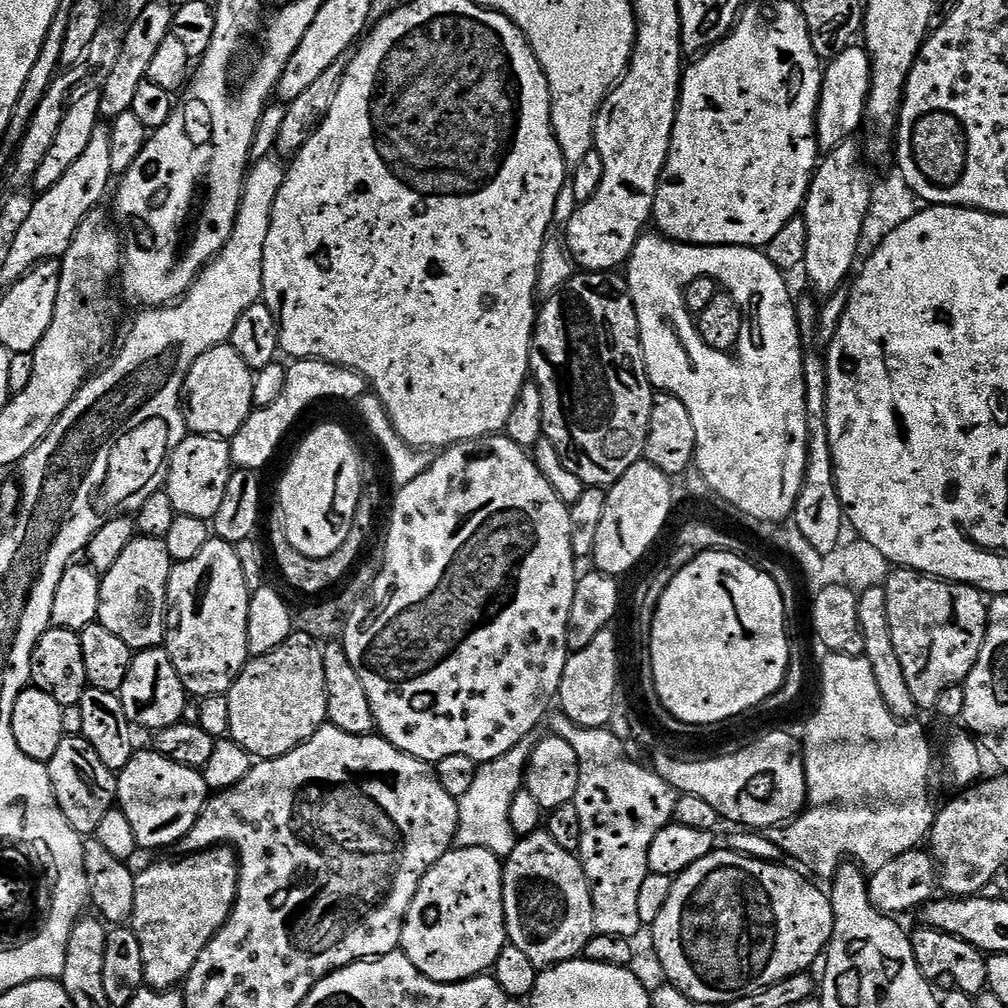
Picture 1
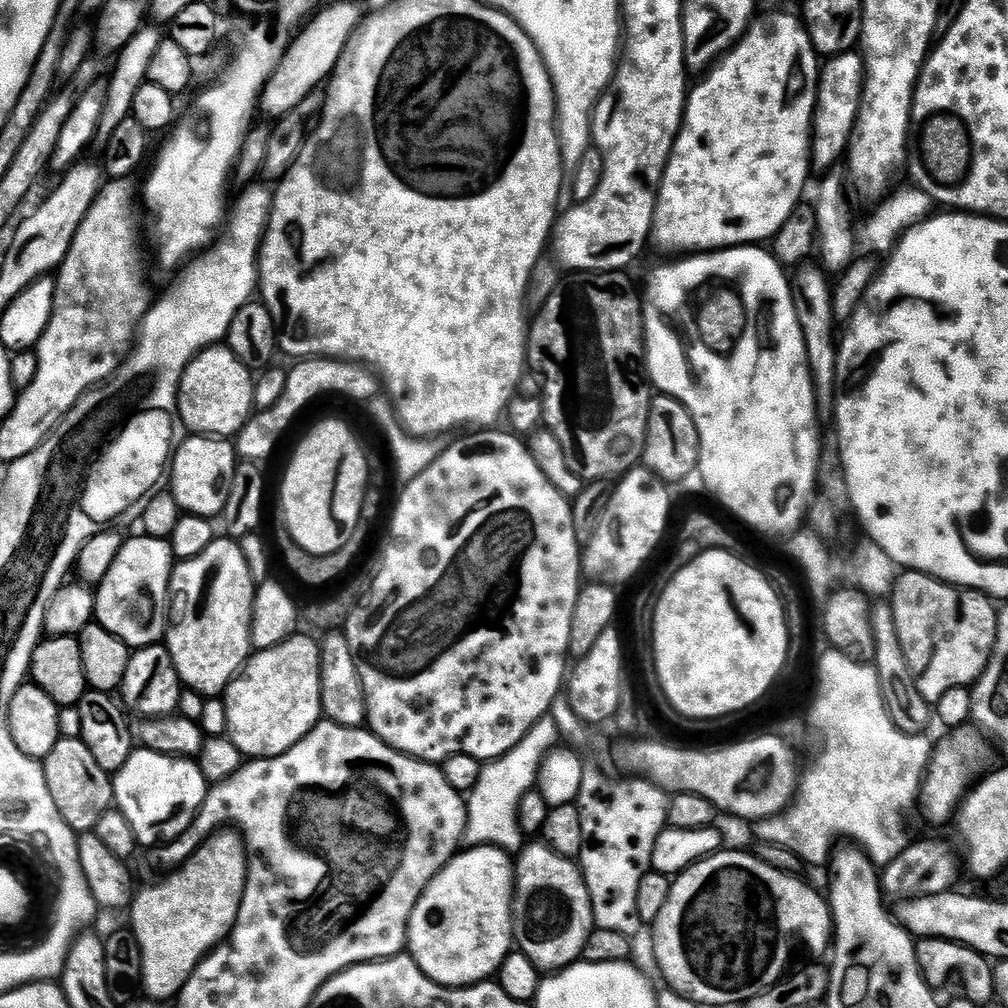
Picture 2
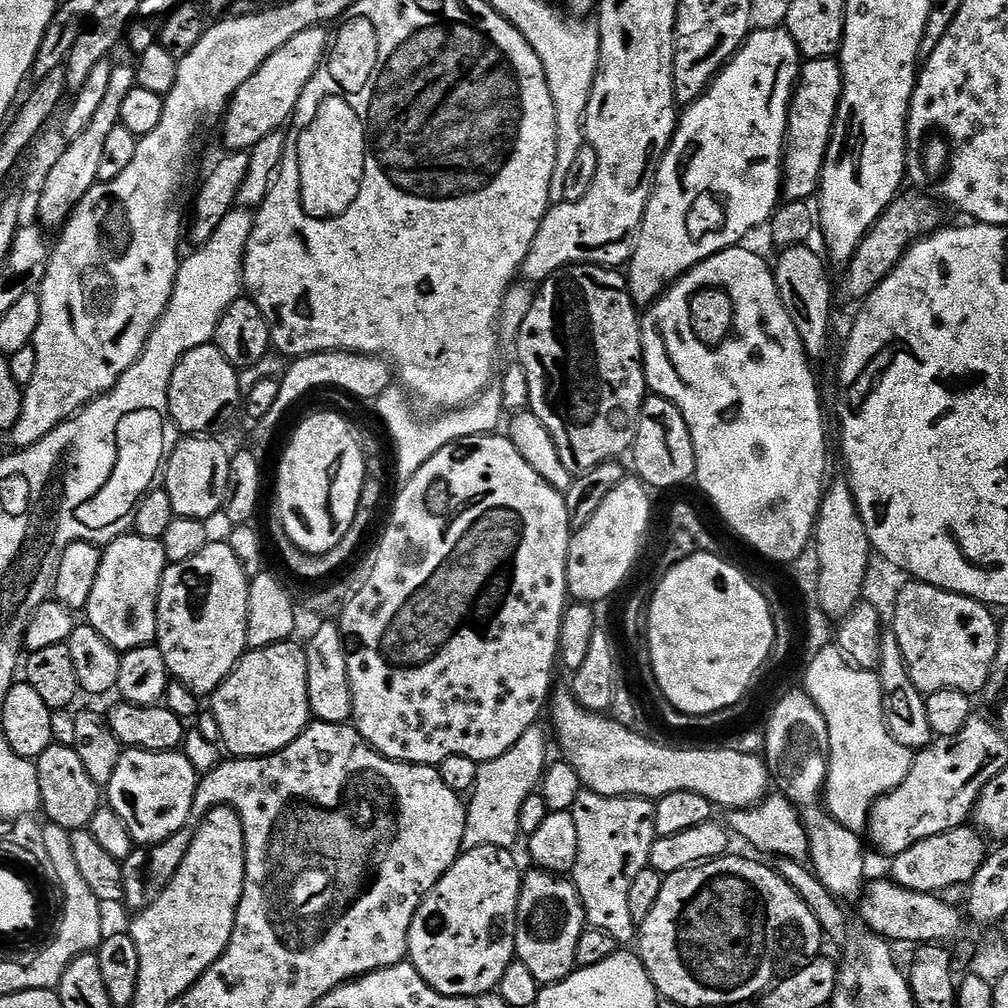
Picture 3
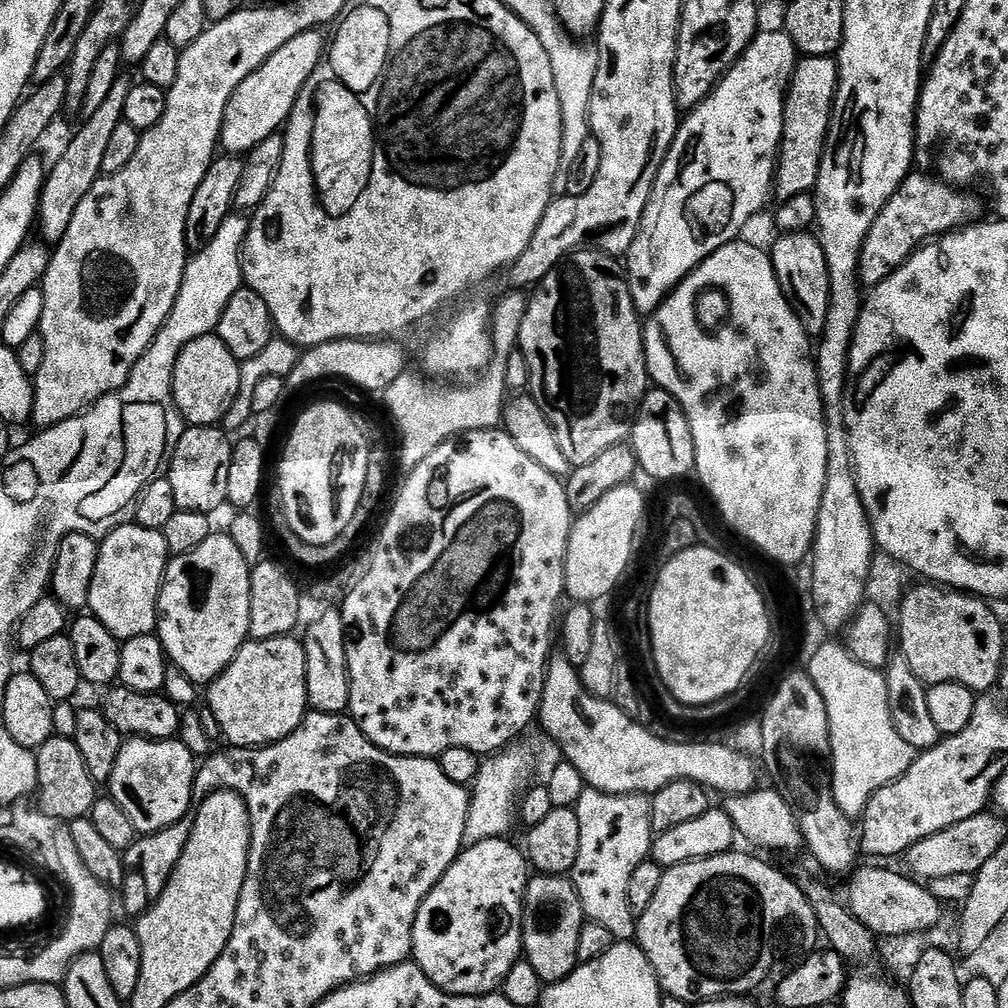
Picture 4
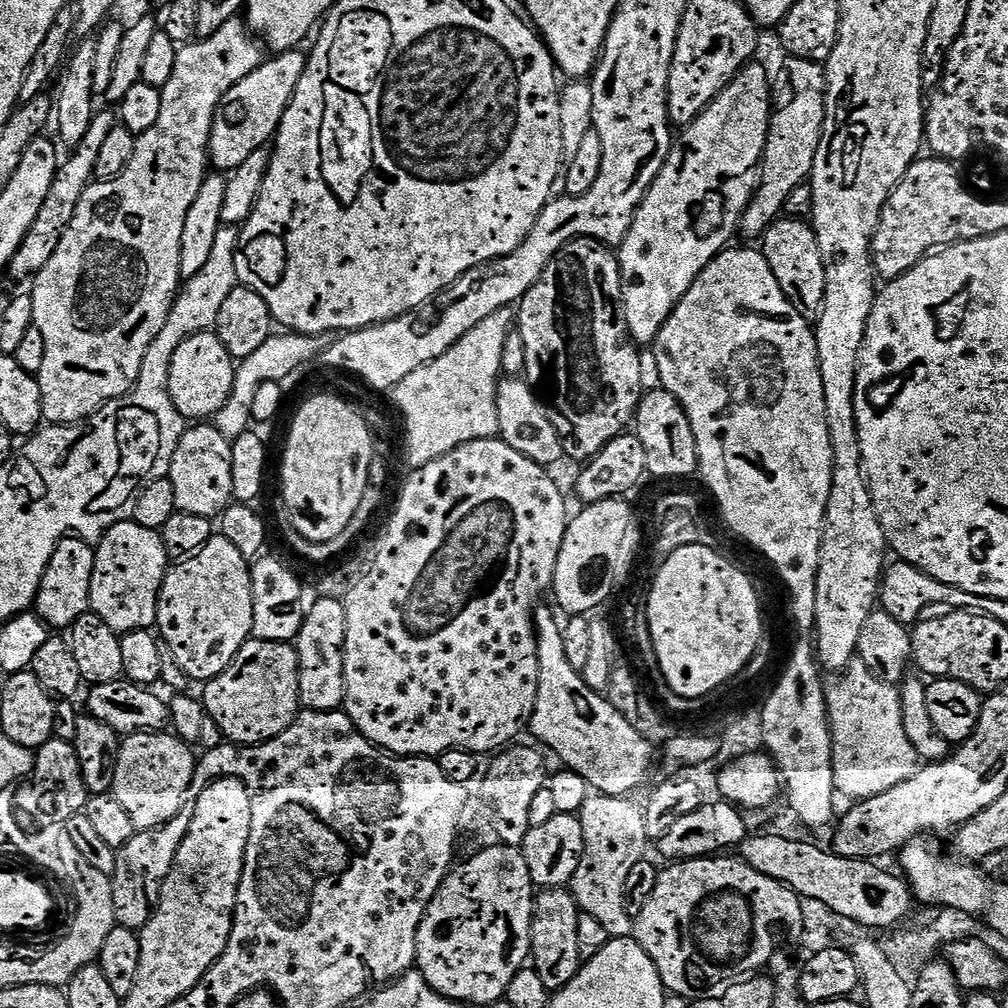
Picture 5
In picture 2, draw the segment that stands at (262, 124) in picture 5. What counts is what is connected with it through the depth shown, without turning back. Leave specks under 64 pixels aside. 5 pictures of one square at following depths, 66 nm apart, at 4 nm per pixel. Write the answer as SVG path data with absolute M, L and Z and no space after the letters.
M332 4L314 16L291 37L284 57L278 62L276 72L264 84L258 99L258 108L261 113L264 111L266 115L272 116L271 118L285 116L298 106L298 102L313 95L319 84L321 87L327 81L332 71L336 69L338 58L344 52L352 31L360 25L362 11L360 12L356 4Z

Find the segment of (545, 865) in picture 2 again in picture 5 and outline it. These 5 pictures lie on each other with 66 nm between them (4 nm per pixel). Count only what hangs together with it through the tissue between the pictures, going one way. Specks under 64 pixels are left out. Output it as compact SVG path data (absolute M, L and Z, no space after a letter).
M567 887L546 888L536 896L536 910L532 915L531 963L550 990L566 987L582 967L578 954L578 918L581 911Z

